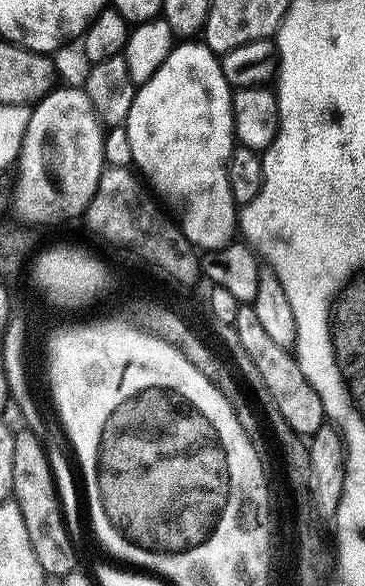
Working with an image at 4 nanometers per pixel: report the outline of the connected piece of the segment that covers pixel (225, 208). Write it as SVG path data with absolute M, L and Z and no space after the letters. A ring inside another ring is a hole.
M184 40L173 45L162 68L158 68L150 80L139 83L134 104L130 104L126 125L130 136L132 166L155 191L159 201L178 219L186 240L204 252L227 246L233 241L238 230L238 207L230 192L228 179L228 161L234 145L232 90L217 54L200 40Z

